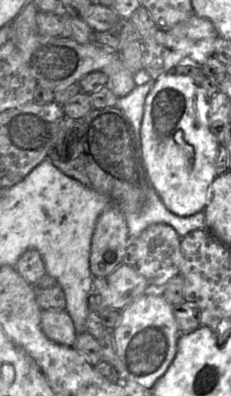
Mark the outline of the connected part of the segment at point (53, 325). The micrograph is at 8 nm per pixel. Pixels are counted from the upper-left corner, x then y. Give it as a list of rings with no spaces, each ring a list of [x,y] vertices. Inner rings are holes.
[[[65,309],[42,310],[41,329],[48,339],[64,346],[74,346],[78,337],[73,320]]]

